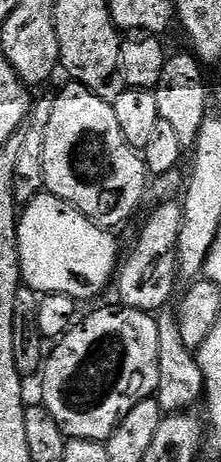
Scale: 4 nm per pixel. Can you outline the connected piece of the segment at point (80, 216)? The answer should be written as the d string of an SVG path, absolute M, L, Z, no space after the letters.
M37 195L25 204L18 221L23 284L42 295L67 295L75 301L96 298L109 283L111 286L120 267L114 235L60 197Z

